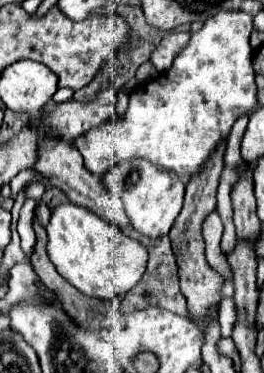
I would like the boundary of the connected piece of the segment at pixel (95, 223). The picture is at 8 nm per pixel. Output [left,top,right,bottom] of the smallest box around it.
[47,203,147,299]

